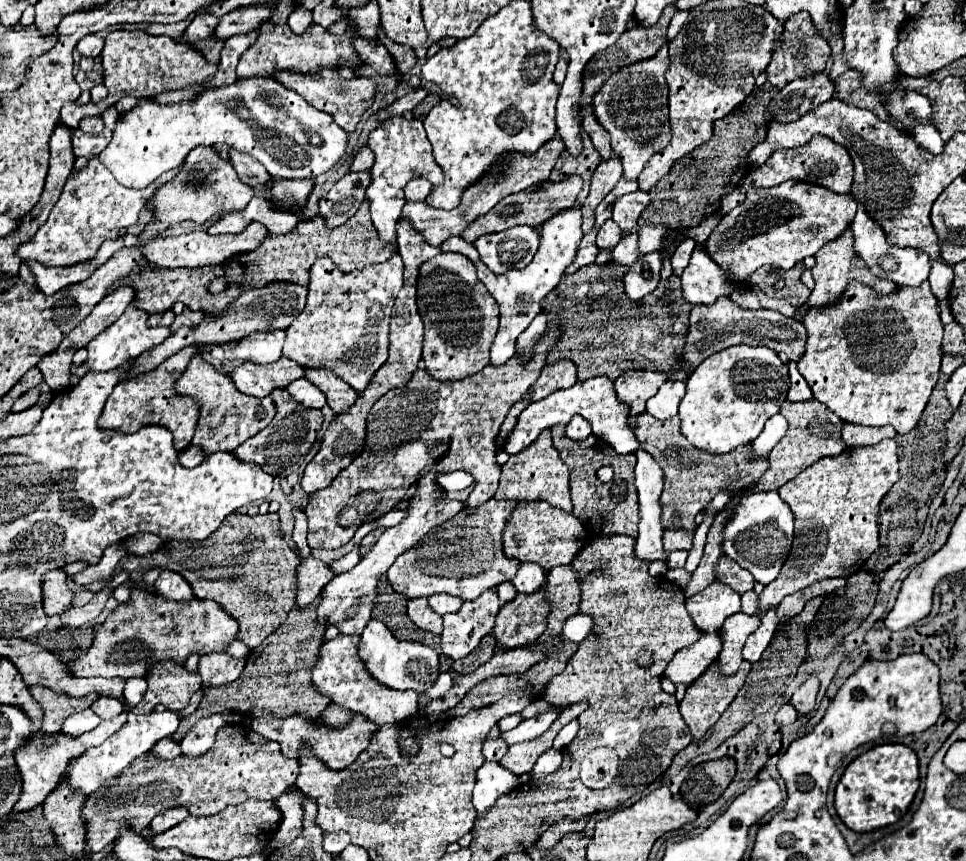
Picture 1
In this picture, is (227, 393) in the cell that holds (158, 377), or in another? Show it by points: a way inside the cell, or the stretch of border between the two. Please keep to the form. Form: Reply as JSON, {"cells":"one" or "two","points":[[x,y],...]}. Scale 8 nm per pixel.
{"cells":"two","points":[[190,445],[200,416],[200,406],[197,400],[189,395],[179,394],[176,391],[176,383],[185,373],[191,358],[201,355]]}

